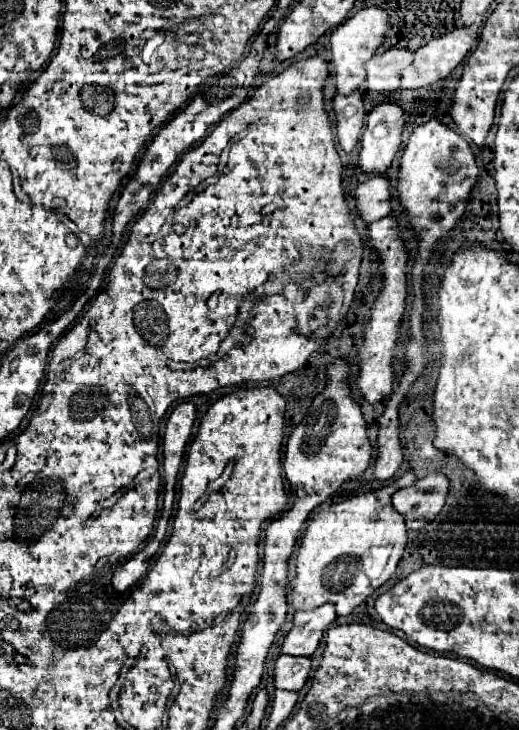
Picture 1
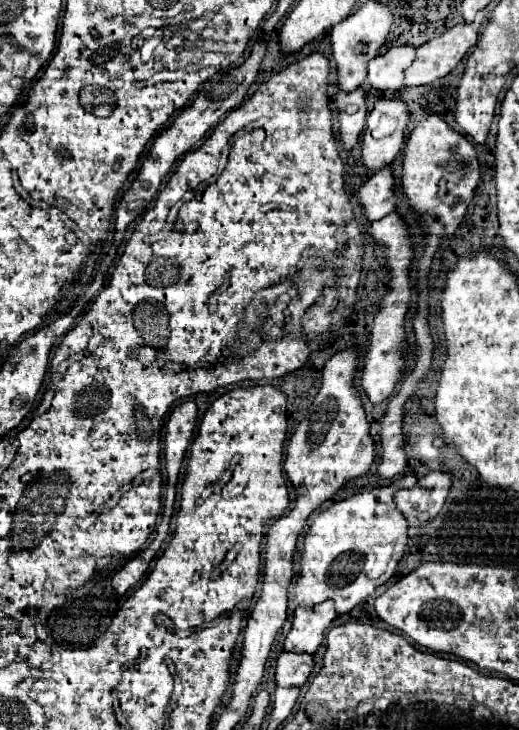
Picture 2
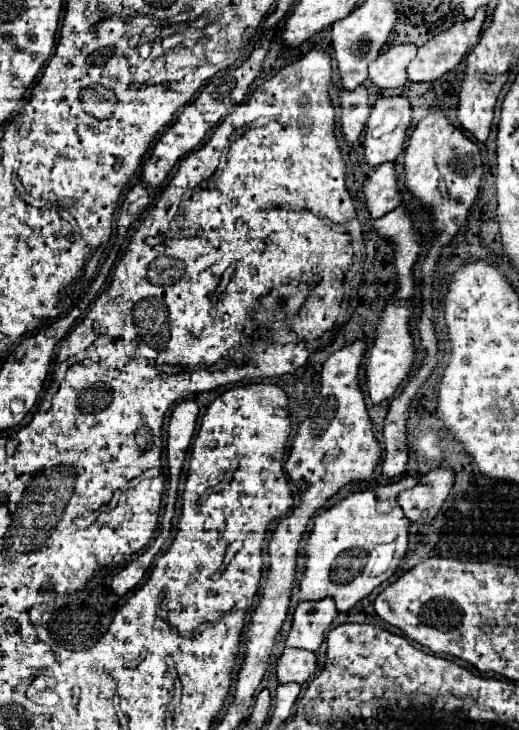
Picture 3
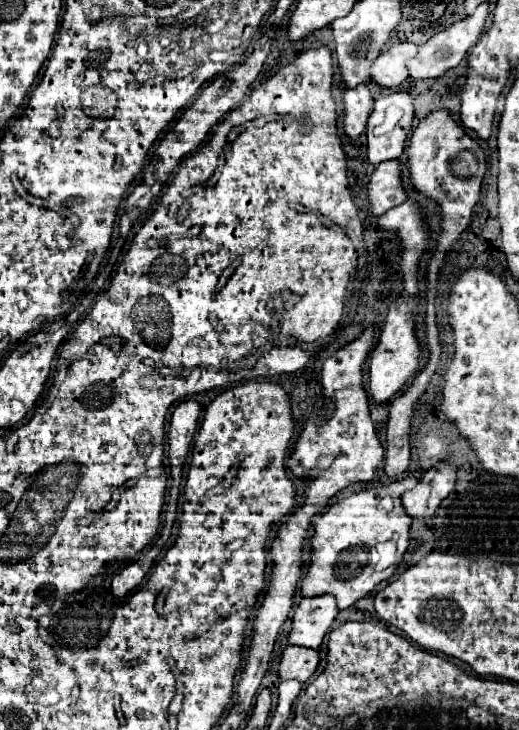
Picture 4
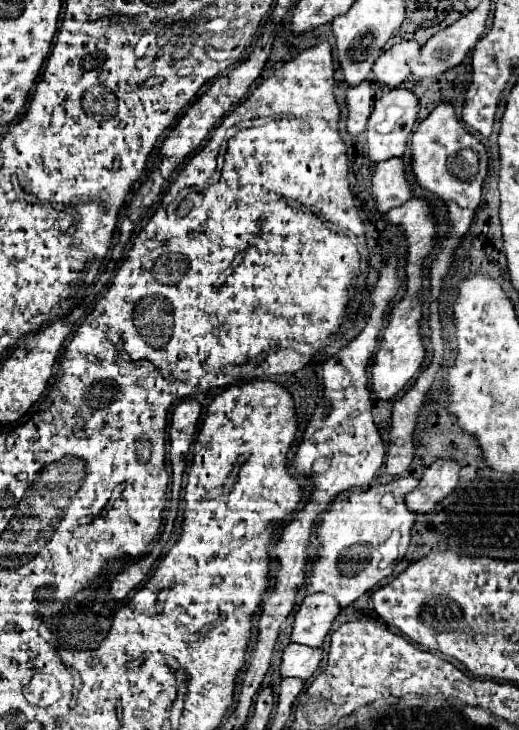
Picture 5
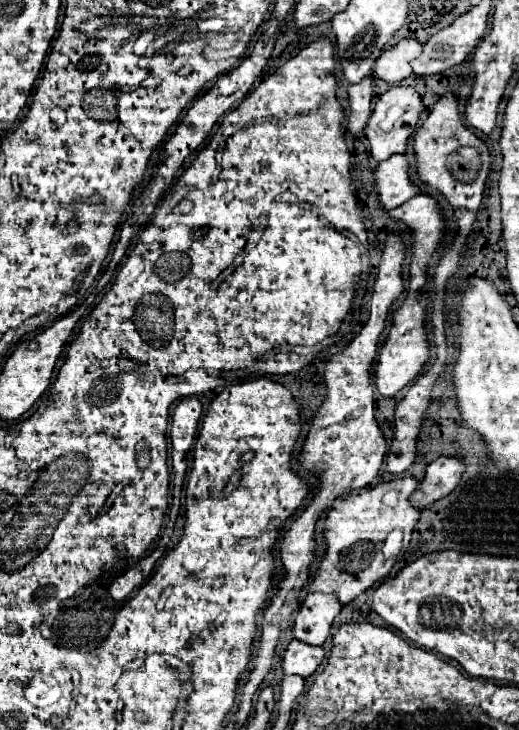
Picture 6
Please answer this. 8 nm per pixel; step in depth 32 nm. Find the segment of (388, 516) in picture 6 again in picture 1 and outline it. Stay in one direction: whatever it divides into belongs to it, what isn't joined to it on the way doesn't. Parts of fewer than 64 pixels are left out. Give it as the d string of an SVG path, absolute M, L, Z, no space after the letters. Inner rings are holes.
M406 472L380 490L318 506L310 514L290 574L290 602L294 608L312 610L324 602L332 602L338 616L348 616L394 574L408 538L406 522L392 506L392 494L414 482L416 476Z

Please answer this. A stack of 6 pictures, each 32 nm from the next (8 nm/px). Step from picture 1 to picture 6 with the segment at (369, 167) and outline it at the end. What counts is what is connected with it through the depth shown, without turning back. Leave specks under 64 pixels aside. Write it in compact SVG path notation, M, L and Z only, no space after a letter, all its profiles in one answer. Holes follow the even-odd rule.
M392 86L390 90L386 90L372 112L372 118L368 120L366 126L366 138L370 142L370 152L376 160L388 160L392 154L396 152L406 152L408 140L416 130L416 124L420 120L420 114L424 110L422 104L422 96L414 86Z

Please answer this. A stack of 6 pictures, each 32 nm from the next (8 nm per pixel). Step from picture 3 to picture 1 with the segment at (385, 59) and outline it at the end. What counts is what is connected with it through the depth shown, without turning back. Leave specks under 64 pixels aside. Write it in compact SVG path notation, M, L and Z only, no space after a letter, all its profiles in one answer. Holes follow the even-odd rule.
M390 48L380 56L374 56L368 64L366 86L374 92L396 92L400 90L400 72L410 66L414 52L410 48Z

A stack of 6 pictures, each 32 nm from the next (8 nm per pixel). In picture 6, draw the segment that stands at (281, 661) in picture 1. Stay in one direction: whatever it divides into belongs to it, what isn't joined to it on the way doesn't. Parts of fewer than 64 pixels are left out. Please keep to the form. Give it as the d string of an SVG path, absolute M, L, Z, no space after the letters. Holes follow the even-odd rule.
M292 640L284 652L282 668L284 674L298 674L308 678L320 666L322 658L324 658L322 646L312 646L302 640Z

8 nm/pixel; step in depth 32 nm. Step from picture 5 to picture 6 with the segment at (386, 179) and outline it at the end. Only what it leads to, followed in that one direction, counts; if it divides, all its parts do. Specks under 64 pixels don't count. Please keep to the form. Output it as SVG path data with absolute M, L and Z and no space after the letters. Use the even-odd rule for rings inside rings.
M392 154L376 168L376 192L382 208L392 210L406 200L420 194L420 188L410 180L410 166L406 154Z

